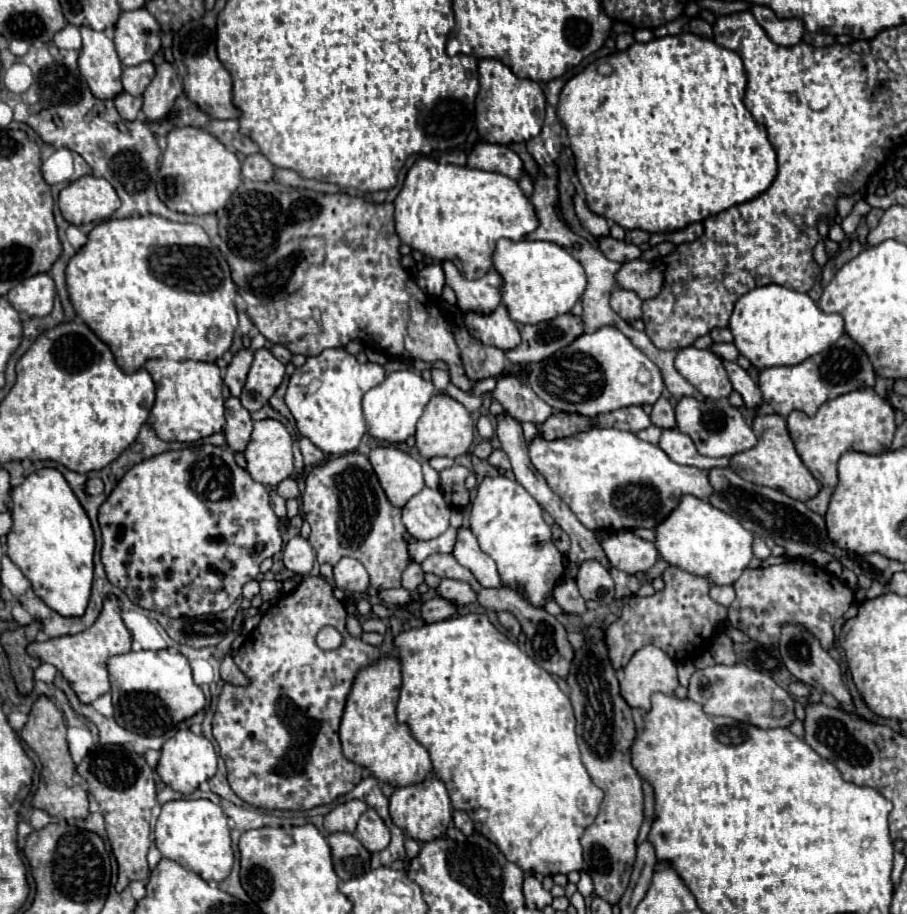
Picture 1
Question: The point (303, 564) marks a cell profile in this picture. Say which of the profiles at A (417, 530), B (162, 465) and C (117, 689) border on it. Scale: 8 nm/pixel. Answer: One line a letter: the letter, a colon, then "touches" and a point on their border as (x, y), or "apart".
A: apart
B: touches (283, 547)
C: apart

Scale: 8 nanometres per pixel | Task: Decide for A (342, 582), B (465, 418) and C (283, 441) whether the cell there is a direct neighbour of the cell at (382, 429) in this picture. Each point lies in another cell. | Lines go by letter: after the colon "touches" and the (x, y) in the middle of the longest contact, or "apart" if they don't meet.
A: apart
B: touches (422, 414)
C: apart

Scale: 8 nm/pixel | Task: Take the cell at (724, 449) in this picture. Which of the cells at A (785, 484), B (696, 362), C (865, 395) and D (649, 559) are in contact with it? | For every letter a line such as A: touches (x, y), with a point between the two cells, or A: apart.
A: touches (751, 447)
B: touches (716, 399)
C: apart
D: apart

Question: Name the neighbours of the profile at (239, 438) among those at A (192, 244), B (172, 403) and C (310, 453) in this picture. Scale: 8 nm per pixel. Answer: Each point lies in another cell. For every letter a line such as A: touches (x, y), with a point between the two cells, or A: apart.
A: apart
B: touches (224, 413)
C: apart

